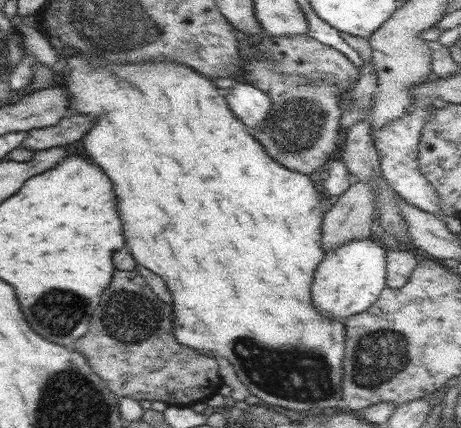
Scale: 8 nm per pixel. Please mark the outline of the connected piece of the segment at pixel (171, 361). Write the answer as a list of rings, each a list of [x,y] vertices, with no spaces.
[[[138,270],[114,272],[110,286],[102,292],[100,308],[90,320],[90,332],[76,340],[76,350],[86,357],[92,370],[118,398],[128,396],[139,401],[160,400],[167,405],[189,406],[214,396],[223,386],[216,358],[200,354],[196,349],[176,340],[170,320],[170,306],[156,298]]]

